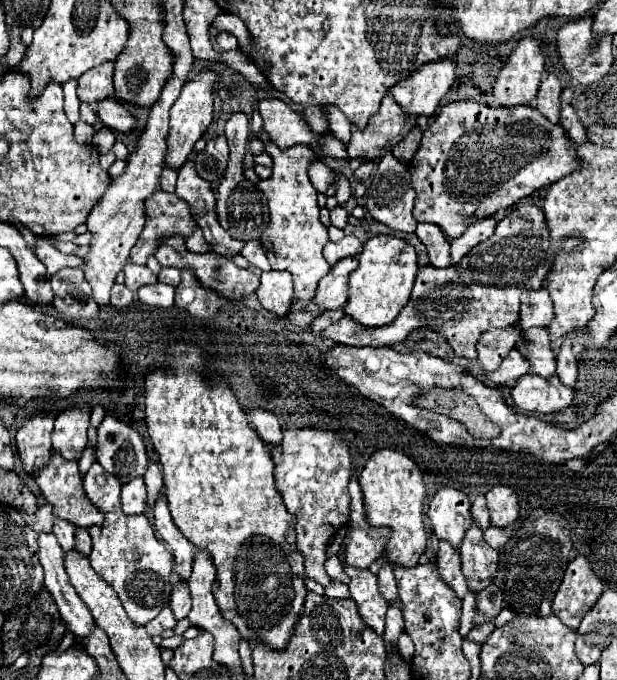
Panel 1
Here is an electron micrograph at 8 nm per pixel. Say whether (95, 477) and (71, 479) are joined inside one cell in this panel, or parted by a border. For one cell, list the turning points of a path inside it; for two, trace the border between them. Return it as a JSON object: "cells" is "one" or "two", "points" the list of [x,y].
{"cells":"two","points":[[83,479],[84,490],[88,498],[94,503],[94,506],[97,506],[105,514],[102,526],[95,525],[88,529]]}

